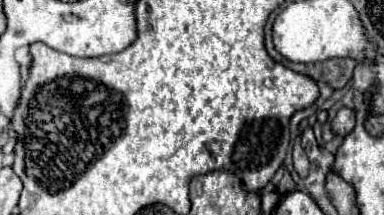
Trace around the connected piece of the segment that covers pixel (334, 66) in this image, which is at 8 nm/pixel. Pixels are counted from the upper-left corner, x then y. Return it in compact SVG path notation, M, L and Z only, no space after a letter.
M266 43L264 47L276 63L280 63L280 65L296 71L296 73L308 75L314 81L324 81L332 89L342 89L346 83L346 77L352 77L352 69L354 69L352 59L328 59L322 63L290 63L272 47L272 43Z

